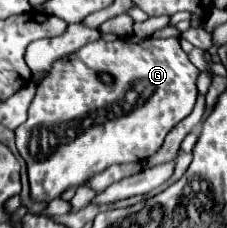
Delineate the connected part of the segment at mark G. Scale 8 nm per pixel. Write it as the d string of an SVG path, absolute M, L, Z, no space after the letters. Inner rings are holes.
M150 38L140 44L98 40L56 60L50 74L36 88L28 120L16 128L16 146L28 166L30 198L34 202L58 198L64 190L86 184L86 180L112 164L142 162L152 156L162 146L166 134L192 112L198 94L198 74L200 70L190 62L178 38ZM100 72L112 74L114 82L110 86L102 84L98 80Z

